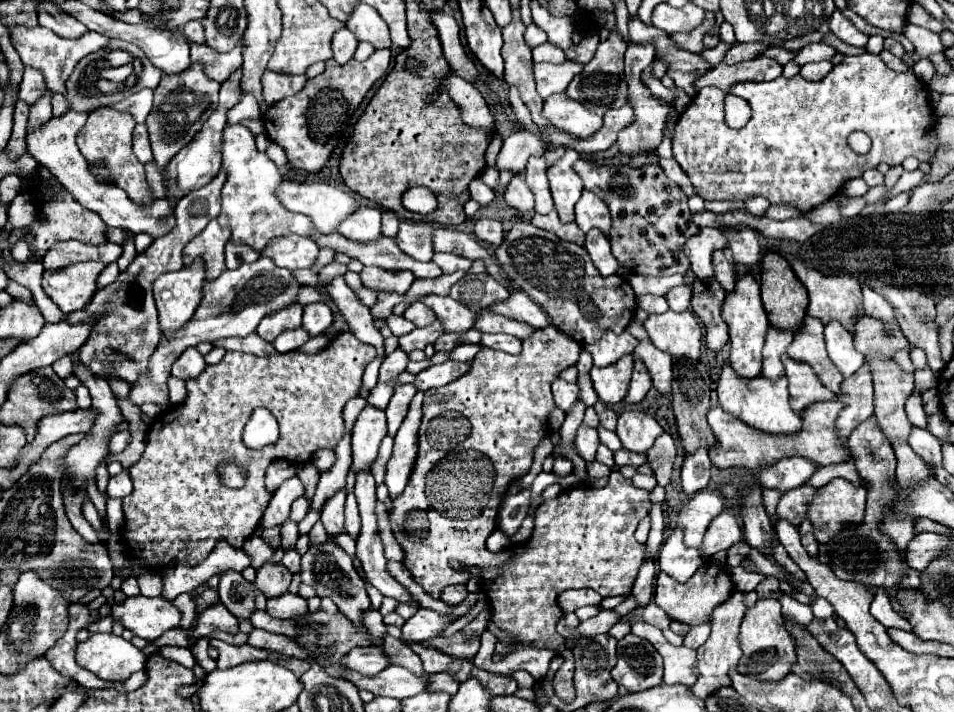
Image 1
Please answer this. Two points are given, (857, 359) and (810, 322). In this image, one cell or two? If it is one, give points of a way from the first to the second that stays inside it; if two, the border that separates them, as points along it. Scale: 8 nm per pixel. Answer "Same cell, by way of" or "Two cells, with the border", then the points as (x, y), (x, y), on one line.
Two cells, with the border (824, 324), (824, 340), (826, 341), (829, 359), (837, 366), (837, 369), (839, 369), (844, 378)

